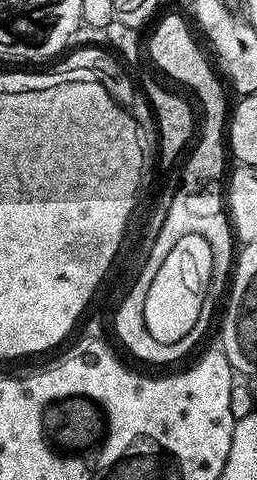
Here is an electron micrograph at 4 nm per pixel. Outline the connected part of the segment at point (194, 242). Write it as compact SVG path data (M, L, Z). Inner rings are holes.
M204 237L182 239L182 243L174 247L174 255L164 257L164 265L157 270L156 277L149 286L144 306L145 324L148 325L149 333L160 343L179 341L180 337L192 329L200 314L214 264L210 249L206 251L208 241L202 243L203 240Z

